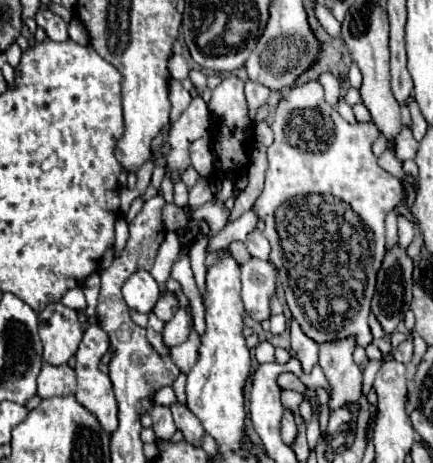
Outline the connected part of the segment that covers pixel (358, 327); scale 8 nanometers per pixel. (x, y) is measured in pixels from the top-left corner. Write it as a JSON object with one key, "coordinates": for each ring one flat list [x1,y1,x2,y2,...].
{"coordinates":[[310,81,302,87,292,87,280,101,272,131,274,143,268,147,270,165,266,171,266,185,256,199,254,209,244,213,240,219,230,221,218,235,214,235,208,243,208,251,226,249,232,241,244,241,246,233,254,229,258,217,264,219,266,239,272,245,268,261,280,275,288,307,298,319,302,331,316,343,356,335,358,346,368,347,372,343,372,333,368,327,370,299,376,285,376,273,386,255,384,221,402,199,400,181,386,173,372,153,372,143,378,139,378,129,374,123,356,127,344,121,334,107,326,105,322,85,318,81]]}

